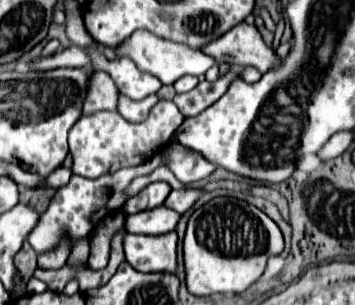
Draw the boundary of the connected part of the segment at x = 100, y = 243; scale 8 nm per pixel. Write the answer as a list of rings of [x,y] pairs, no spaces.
[[[113,215],[104,217],[91,233],[91,255],[89,263],[93,269],[103,269],[109,261],[109,239],[115,235],[115,231],[121,227],[125,215]]]

